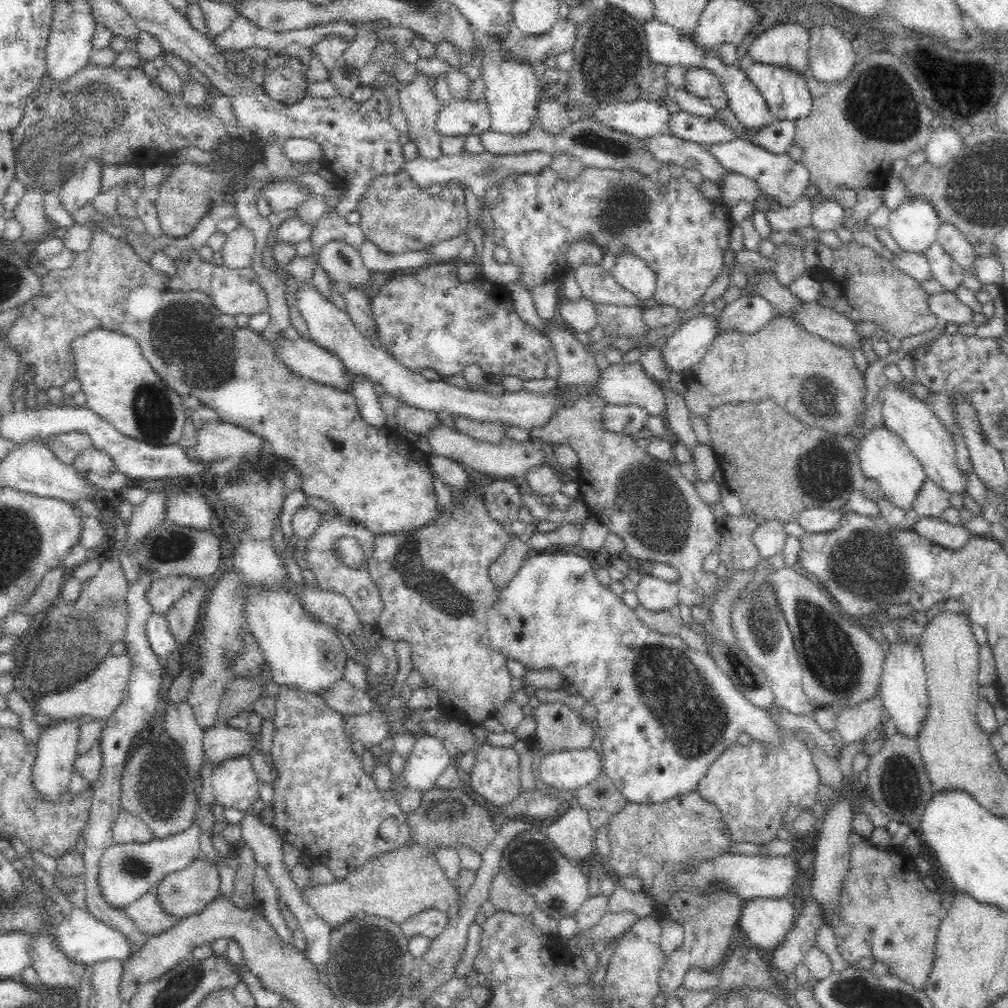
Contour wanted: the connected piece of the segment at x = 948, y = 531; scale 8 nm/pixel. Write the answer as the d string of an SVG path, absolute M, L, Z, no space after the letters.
M922 518L915 525L914 531L945 550L962 550L972 536L964 527L955 526L946 520Z

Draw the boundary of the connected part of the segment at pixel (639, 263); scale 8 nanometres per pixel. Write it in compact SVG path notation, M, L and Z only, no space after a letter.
M621 254L616 261L616 266L611 272L614 281L620 288L632 293L638 302L652 298L656 288L656 276L640 258Z

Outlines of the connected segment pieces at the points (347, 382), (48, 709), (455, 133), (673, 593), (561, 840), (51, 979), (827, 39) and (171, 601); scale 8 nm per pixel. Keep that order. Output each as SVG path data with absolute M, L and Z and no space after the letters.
M299 338L297 341L284 339L278 350L279 357L295 370L296 374L303 375L304 378L310 378L314 382L340 389L341 391L354 394L355 374L350 367L344 364L342 358L338 358L335 354L328 352L325 348L318 346L312 340Z
M110 654L79 685L74 686L74 688L64 689L62 693L49 694L43 700L40 700L33 708L35 714L48 714L55 721L72 718L106 720L106 718L114 714L118 705L124 700L124 693L133 666L134 662L130 654Z
M453 98L450 104L439 112L438 131L440 137L480 136L490 131L491 120L487 102L460 100Z
M642 571L635 593L639 606L651 612L662 613L680 604L678 582L666 582Z
M572 805L558 818L541 826L558 850L574 862L594 857L598 831L592 828L586 809Z
M42 936L36 942L34 966L38 973L38 984L58 990L77 990L85 974L85 966L75 964L62 952L53 948L49 936Z
M832 26L810 30L810 76L821 86L844 82L859 63L852 44Z
M182 575L156 577L146 586L144 594L152 613L166 615L172 606L183 596L198 579Z

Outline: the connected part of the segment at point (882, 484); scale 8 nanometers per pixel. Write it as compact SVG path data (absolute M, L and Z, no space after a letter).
M884 427L871 430L862 440L859 448L859 468L866 479L872 479L883 492L884 498L892 501L897 508L904 511L914 510L916 502L919 501L920 492L922 492L924 482L928 476L922 467L922 464L914 455L910 453L910 449L896 435L888 432Z

